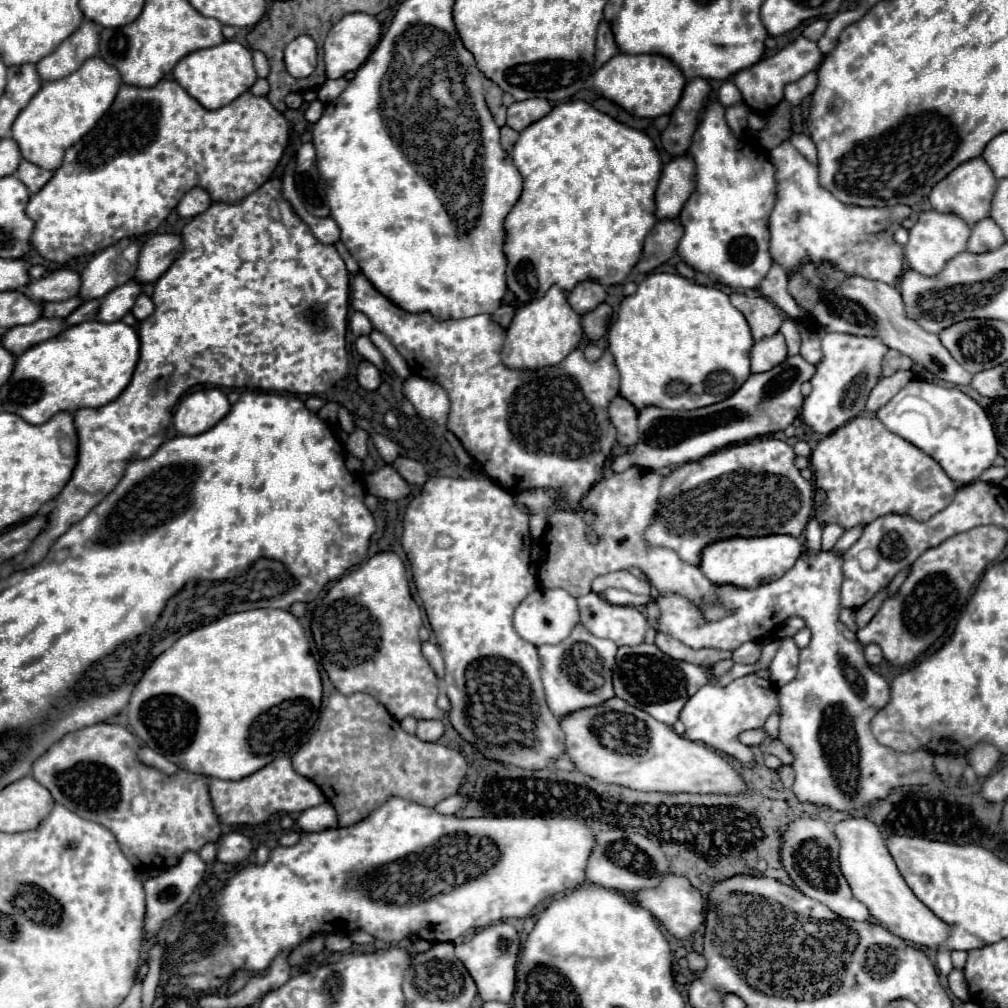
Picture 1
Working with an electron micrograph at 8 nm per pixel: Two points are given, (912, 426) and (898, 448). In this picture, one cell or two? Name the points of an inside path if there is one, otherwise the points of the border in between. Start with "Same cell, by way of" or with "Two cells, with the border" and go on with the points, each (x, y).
Two cells, with the border (882, 423), (886, 426), (886, 429), (896, 433), (896, 435), (900, 435), (902, 439), (906, 439), (906, 441), (915, 445), (927, 455)

